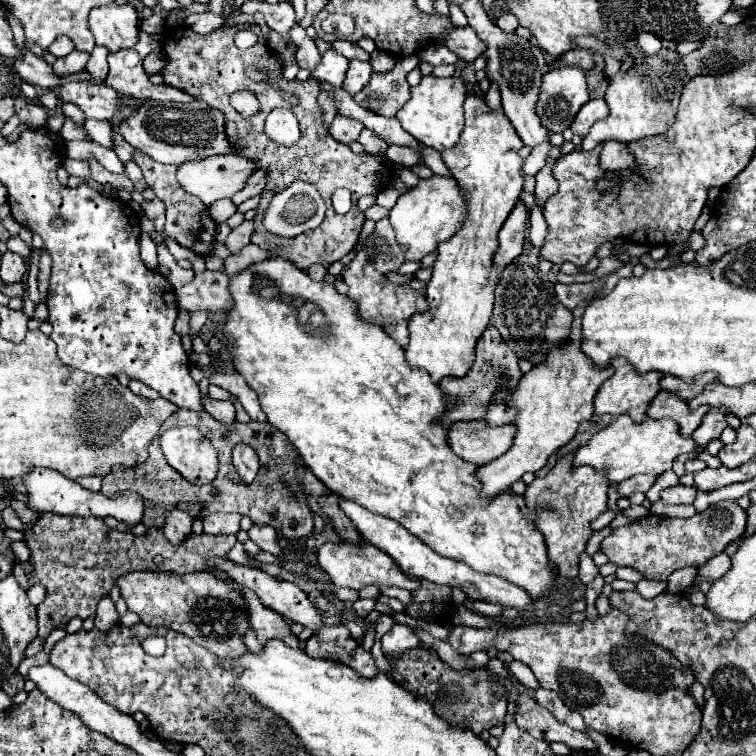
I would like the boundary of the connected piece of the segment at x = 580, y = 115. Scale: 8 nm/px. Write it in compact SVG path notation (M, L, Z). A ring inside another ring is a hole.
M589 100L587 104L583 104L583 108L577 112L577 116L575 116L573 124L571 124L573 134L587 136L589 128L591 128L595 122L607 118L607 114L609 114L609 108L607 108L605 100Z

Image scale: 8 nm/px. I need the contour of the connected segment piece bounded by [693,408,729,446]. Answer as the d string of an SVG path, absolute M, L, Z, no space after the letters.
M711 408L703 418L701 426L693 432L693 440L699 446L707 446L711 438L719 438L721 432L727 428L727 420L725 420L727 414L729 412L723 412L723 408Z

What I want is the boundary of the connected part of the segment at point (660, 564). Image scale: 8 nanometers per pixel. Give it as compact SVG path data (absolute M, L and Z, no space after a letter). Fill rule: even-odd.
M735 500L717 502L687 520L649 514L637 522L613 530L613 534L603 540L601 552L605 552L617 566L629 566L643 572L645 578L667 580L671 572L683 566L703 566L709 558L723 552L727 544L743 536L745 524L747 514Z

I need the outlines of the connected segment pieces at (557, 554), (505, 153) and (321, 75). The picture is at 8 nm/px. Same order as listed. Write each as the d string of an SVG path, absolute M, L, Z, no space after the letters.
M575 452L561 456L545 478L535 478L525 490L525 500L531 508L535 508L535 504L551 504L553 508L539 512L537 528L545 536L551 562L555 562L557 572L567 578L575 578L579 572L579 554L585 552L585 544L593 534L589 528L591 520L607 510L609 488L607 476L603 476L603 472L595 472L595 468L587 466L573 468L573 456Z
M469 96L465 100L465 128L461 132L461 138L453 148L447 148L447 152L441 152L441 158L445 166L449 168L451 176L465 188L469 212L467 212L467 220L463 228L453 238L437 246L433 278L429 280L425 290L429 310L417 312L415 316L411 316L409 320L411 342L405 350L407 364L411 368L427 370L435 382L439 382L445 376L463 378L467 374L467 370L471 368L475 360L475 344L481 332L489 326L491 308L493 308L493 290L499 282L499 272L493 268L493 256L499 248L497 232L501 230L503 222L511 214L523 190L523 158L519 156L521 148L523 148L523 142L519 140L513 124L507 120L501 108L491 110L483 98L475 98L475 96Z
M331 48L331 50L327 50L323 54L319 66L315 68L315 72L311 76L317 78L317 80L325 80L325 82L341 88L343 80L345 80L347 66L349 66L349 60Z

